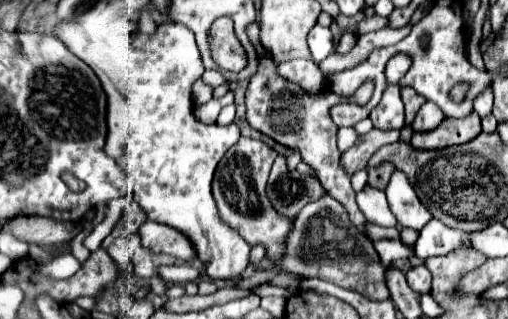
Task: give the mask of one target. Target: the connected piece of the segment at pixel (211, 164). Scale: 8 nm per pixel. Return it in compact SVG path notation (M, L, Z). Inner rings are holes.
M60 21L52 31L68 49L70 43L82 37L82 61L92 67L96 77L102 81L102 89L108 99L108 137L106 151L118 161L126 175L134 179L134 201L142 207L146 217L156 223L178 229L192 243L196 257L204 263L204 271L210 279L234 279L240 277L250 261L250 245L218 215L216 201L212 197L212 177L218 161L224 153L238 143L240 127L234 123L230 127L204 125L194 117L192 111L192 83L204 73L200 53L194 41L194 33L180 23L160 23L156 33L146 37L136 37L128 47L110 43L108 37L94 37L82 33L82 27L70 21Z

